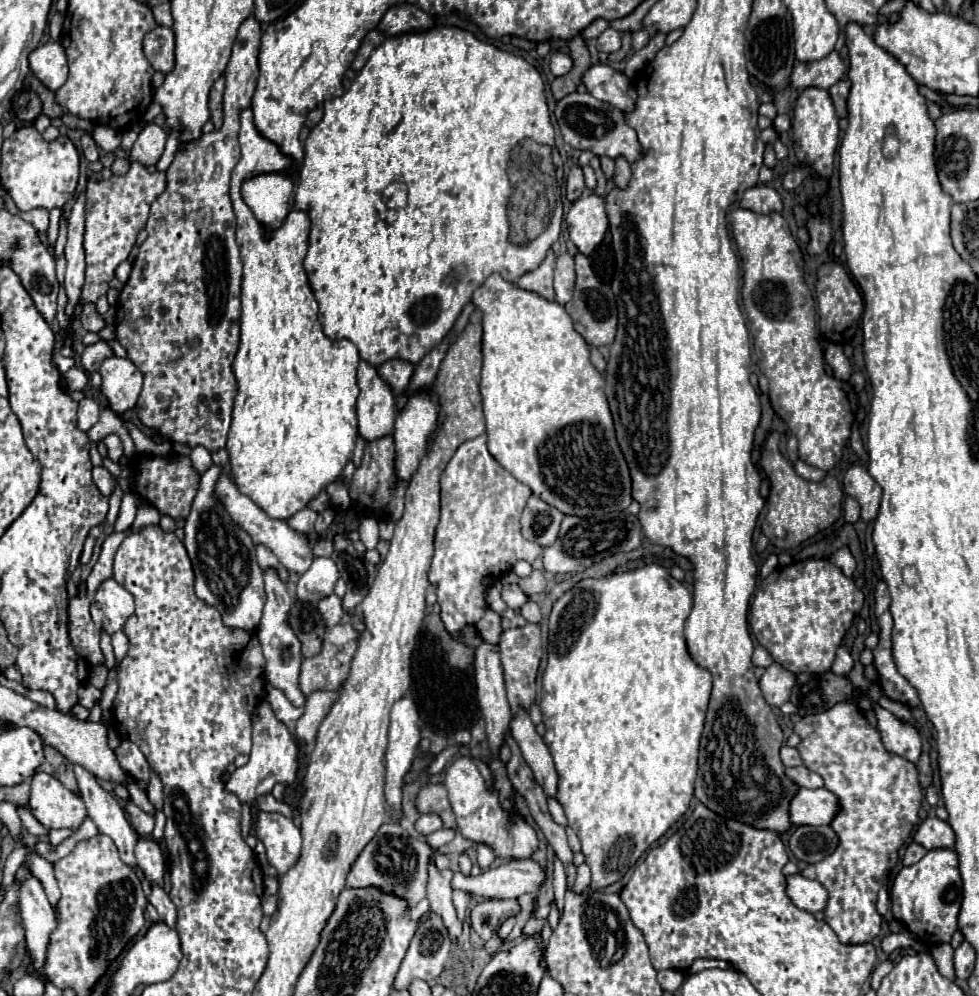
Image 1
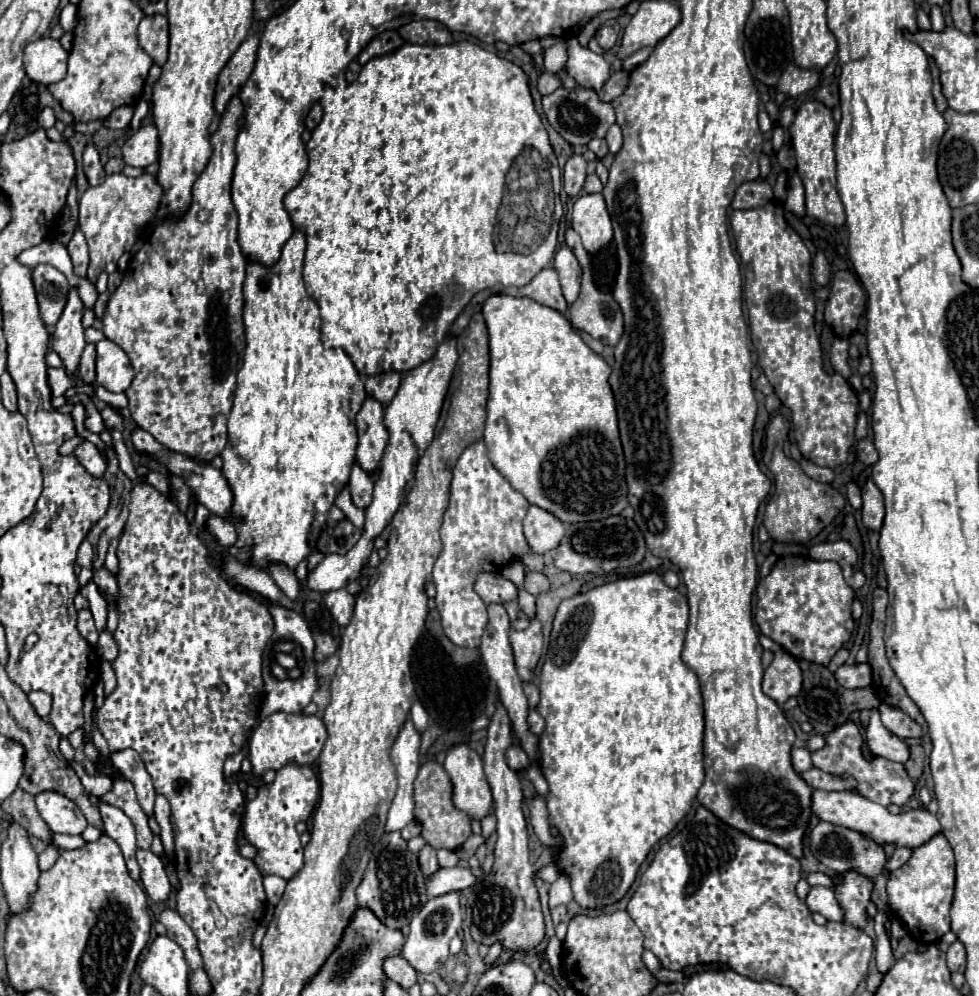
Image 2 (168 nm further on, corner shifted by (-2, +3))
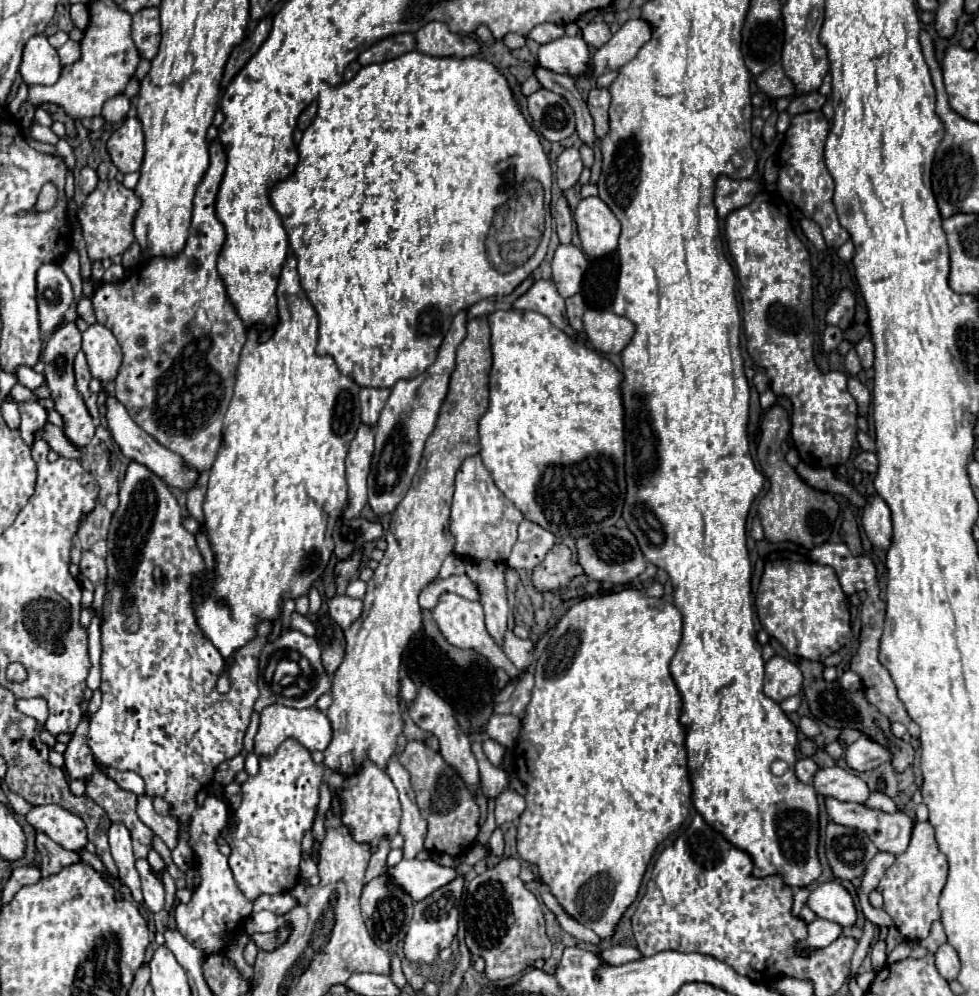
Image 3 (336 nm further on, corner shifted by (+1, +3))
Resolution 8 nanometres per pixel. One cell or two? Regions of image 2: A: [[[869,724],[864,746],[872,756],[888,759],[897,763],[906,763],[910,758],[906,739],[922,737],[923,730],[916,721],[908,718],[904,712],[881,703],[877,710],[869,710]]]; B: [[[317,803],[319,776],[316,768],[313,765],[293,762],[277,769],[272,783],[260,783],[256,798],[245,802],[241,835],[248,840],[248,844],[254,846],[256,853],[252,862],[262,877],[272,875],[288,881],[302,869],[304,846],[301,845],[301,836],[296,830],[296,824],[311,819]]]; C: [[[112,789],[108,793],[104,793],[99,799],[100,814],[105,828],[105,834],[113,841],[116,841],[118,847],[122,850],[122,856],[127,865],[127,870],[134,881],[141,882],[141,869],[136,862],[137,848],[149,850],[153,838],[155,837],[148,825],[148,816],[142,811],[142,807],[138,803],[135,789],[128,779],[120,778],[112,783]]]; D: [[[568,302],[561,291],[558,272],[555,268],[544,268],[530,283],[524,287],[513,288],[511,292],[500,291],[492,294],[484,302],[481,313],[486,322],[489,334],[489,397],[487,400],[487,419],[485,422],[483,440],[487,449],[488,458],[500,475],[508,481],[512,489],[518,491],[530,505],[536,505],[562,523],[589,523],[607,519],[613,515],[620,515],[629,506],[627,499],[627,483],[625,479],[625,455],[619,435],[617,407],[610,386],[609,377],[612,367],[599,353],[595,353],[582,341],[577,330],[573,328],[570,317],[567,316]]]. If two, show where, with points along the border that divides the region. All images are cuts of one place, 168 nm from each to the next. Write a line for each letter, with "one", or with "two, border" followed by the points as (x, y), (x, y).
A: two, border (878, 709), (881, 722), (905, 740)
B: one
C: two, border (101, 802), (106, 801), (117, 806), (128, 817), (134, 828), (137, 847)
D: two, border (510, 292), (516, 296), (526, 296), (541, 304), (550, 306), (566, 316)

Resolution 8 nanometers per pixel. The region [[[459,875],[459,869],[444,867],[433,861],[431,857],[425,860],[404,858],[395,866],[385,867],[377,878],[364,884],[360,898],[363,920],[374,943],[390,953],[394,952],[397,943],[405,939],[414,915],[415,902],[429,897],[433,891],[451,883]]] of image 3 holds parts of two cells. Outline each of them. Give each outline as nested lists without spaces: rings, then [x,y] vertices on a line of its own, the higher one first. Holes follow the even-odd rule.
[[[430,858],[425,860],[403,859],[395,866],[388,867],[392,882],[400,886],[414,902],[429,897],[433,891],[444,887],[460,875],[459,869],[444,867]]]
[[[385,867],[377,878],[364,884],[360,898],[361,913],[365,926],[378,947],[392,953],[396,950],[397,943],[404,941],[414,915],[414,905],[413,898],[410,898],[405,890],[391,881],[388,867]]]

